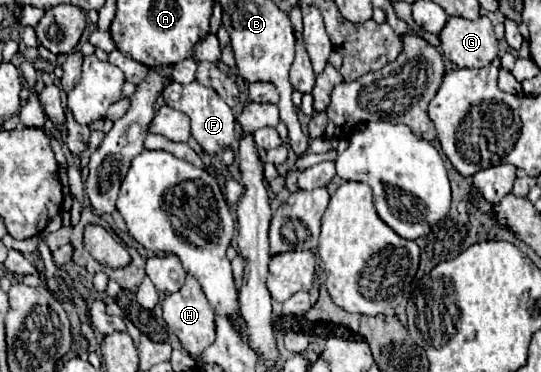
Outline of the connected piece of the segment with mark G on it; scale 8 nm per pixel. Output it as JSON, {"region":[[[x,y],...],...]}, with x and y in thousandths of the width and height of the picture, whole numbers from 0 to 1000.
{"region":[[[850,43],[828,48],[821,81],[813,86],[813,113],[817,145],[847,183],[891,183],[902,177],[921,151],[921,108],[913,102],[909,59],[902,43],[887,43],[884,54],[861,54]]]}

